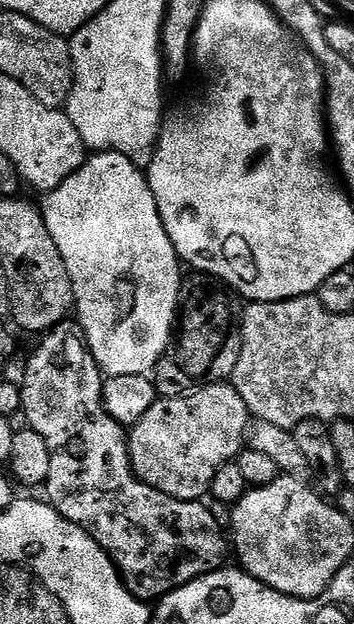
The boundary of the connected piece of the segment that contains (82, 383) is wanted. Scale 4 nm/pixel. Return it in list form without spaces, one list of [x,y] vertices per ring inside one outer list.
[[[66,322],[58,324],[57,327],[49,329],[40,337],[41,345],[33,352],[33,357],[25,364],[25,382],[20,385],[21,402],[20,411],[25,414],[25,424],[33,428],[39,434],[39,438],[43,438],[43,442],[47,442],[47,446],[51,450],[51,474],[49,479],[45,481],[44,491],[49,491],[47,495],[48,503],[62,518],[70,520],[72,524],[79,525],[85,533],[88,534],[95,542],[99,542],[99,546],[109,556],[112,556],[113,563],[117,565],[124,579],[132,585],[131,591],[138,600],[146,602],[160,601],[161,597],[171,594],[175,589],[187,586],[195,578],[206,576],[209,572],[215,572],[218,568],[226,563],[225,548],[227,552],[227,536],[221,533],[221,524],[213,517],[211,509],[205,505],[205,502],[196,500],[180,500],[179,498],[171,498],[167,494],[163,494],[159,490],[155,490],[149,484],[145,484],[138,479],[136,472],[133,471],[133,462],[129,457],[129,437],[127,435],[126,425],[115,422],[115,418],[111,418],[111,414],[105,409],[105,401],[103,393],[105,390],[106,377],[103,375],[100,366],[97,365],[97,359],[93,353],[89,351],[88,344],[85,343],[84,335],[76,323]]]

